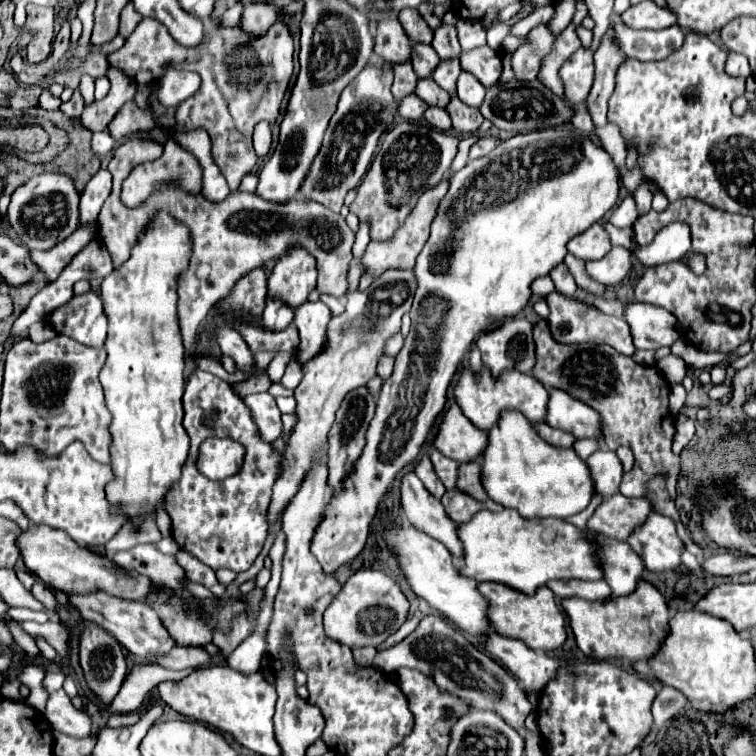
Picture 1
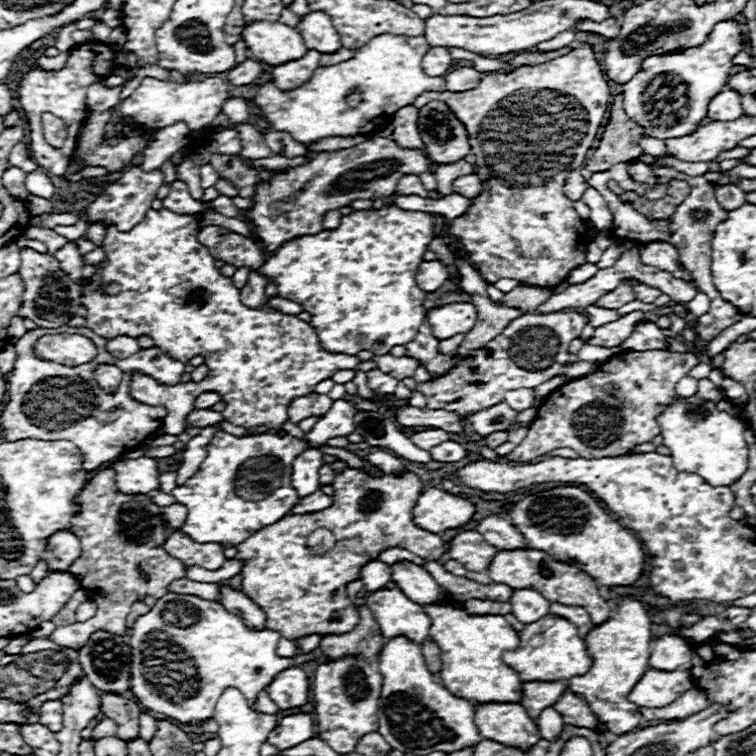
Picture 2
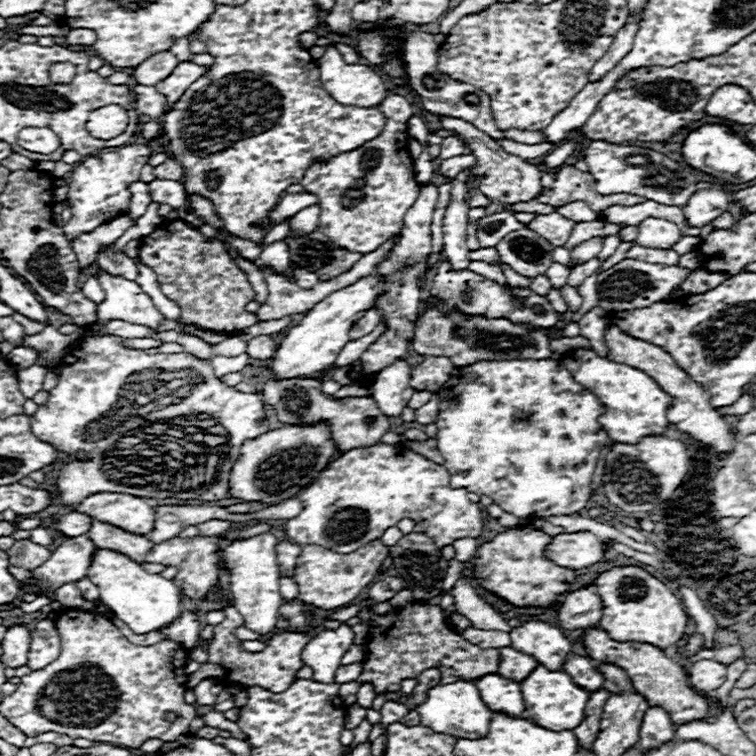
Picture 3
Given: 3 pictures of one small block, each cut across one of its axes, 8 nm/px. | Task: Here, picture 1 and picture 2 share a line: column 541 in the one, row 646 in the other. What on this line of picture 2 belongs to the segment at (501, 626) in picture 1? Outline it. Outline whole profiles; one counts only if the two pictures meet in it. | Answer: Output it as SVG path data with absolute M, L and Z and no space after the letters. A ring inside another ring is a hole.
M618 598L618 606L612 612L612 616L602 626L594 626L586 636L586 646L592 654L590 670L578 678L570 678L570 690L588 700L592 712L608 724L608 730L612 734L632 732L642 718L638 706L628 702L626 694L650 668L650 626L652 622L642 602L632 598Z

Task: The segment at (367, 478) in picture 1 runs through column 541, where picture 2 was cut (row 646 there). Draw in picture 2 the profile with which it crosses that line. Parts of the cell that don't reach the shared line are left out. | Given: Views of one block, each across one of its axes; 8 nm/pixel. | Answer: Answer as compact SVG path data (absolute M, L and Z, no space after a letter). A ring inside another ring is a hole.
M170 592L164 598L160 598L148 614L140 616L130 630L128 642L128 646L132 648L130 690L144 708L176 718L182 724L198 726L212 718L216 700L222 694L222 690L236 688L248 698L250 706L254 706L258 694L270 686L274 676L292 666L294 658L280 658L276 654L278 640L280 640L278 632L268 628L264 630L248 628L242 618L228 612L220 602Z

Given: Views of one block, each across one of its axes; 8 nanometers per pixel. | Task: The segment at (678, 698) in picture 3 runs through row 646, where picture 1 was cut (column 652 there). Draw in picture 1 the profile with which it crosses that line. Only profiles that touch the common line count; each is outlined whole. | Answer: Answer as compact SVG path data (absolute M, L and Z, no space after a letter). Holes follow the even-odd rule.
M644 580L640 582L640 588L636 588L636 594L624 598L612 596L606 602L568 598L562 606L570 618L578 648L596 662L606 658L628 658L630 662L650 660L668 636L668 604L664 596Z

